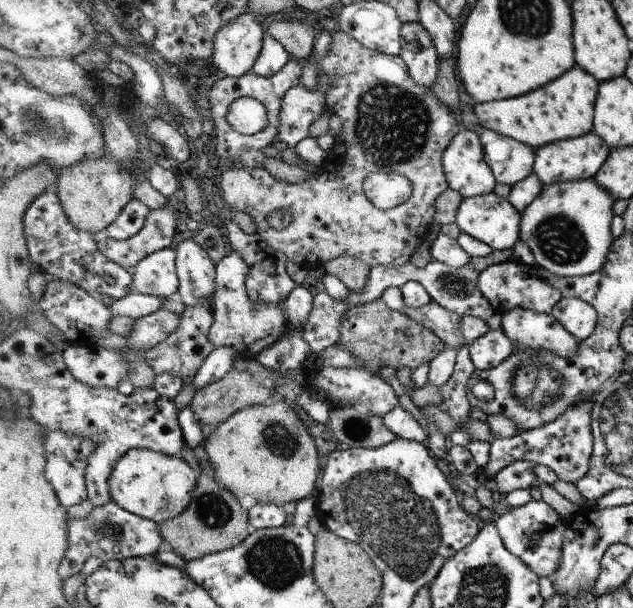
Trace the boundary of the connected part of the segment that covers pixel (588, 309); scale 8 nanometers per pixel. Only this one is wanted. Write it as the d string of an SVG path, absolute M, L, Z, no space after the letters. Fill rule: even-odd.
M577 297L562 298L551 314L579 341L588 339L599 322L596 308Z

